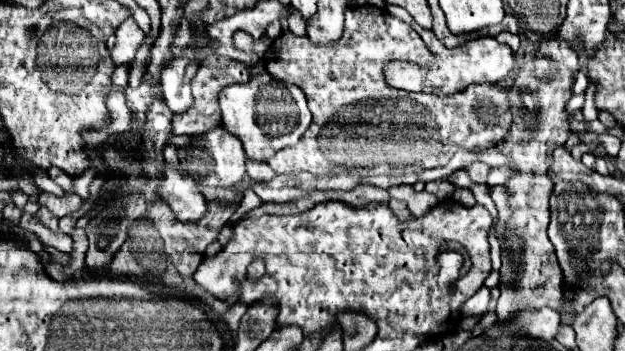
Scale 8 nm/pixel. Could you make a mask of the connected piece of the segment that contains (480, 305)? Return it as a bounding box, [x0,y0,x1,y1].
[463,286,491,316]

